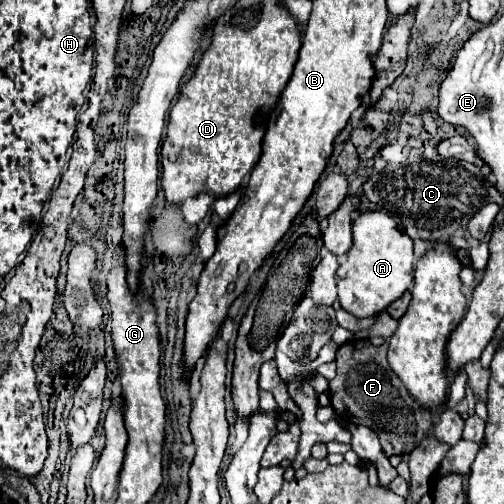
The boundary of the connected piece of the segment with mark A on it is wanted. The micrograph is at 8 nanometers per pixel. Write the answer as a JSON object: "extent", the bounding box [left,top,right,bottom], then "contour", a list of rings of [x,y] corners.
{"extent":[338,212,414,318],"contour":[[[384,212],[360,214],[352,224],[354,244],[348,250],[348,262],[342,262],[338,276],[340,306],[356,318],[376,316],[398,300],[414,280],[412,238],[398,226],[398,222]]]}

